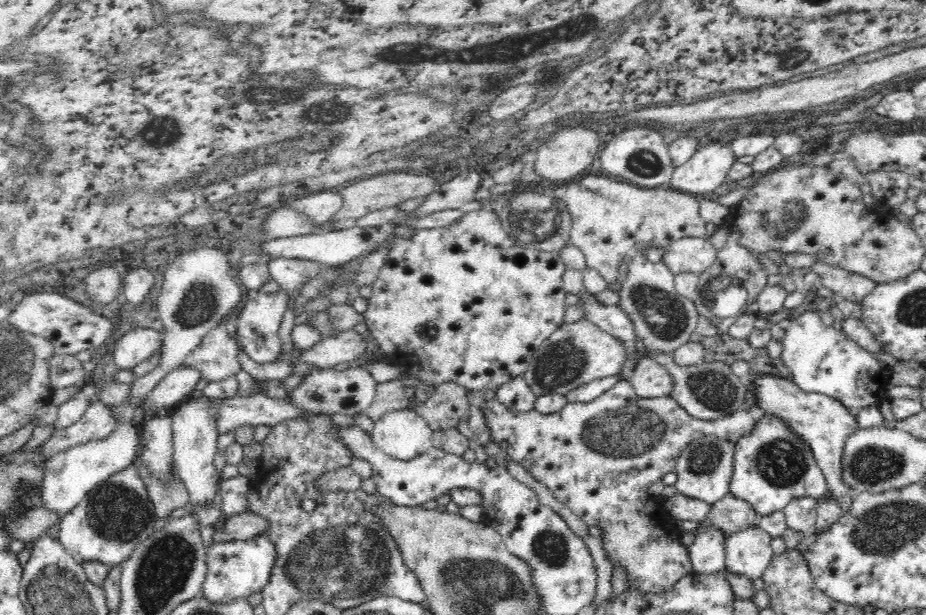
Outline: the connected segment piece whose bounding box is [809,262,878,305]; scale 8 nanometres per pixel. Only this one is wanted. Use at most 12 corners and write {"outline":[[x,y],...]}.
{"outline":[[822,262],[809,268],[837,299],[861,305],[878,283]]}

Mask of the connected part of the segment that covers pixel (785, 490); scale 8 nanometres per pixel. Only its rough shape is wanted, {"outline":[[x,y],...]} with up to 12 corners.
{"outline":[[768,413],[736,443],[729,492],[760,516],[829,496],[810,445]]}

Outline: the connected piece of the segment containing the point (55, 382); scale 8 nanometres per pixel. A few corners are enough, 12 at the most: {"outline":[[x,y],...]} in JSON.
{"outline":[[55,354],[52,389],[84,384],[88,374],[76,355]]}

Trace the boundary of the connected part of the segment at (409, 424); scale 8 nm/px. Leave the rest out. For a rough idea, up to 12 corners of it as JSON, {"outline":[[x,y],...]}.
{"outline":[[413,410],[374,422],[376,447],[410,460],[433,447],[433,430]]}

